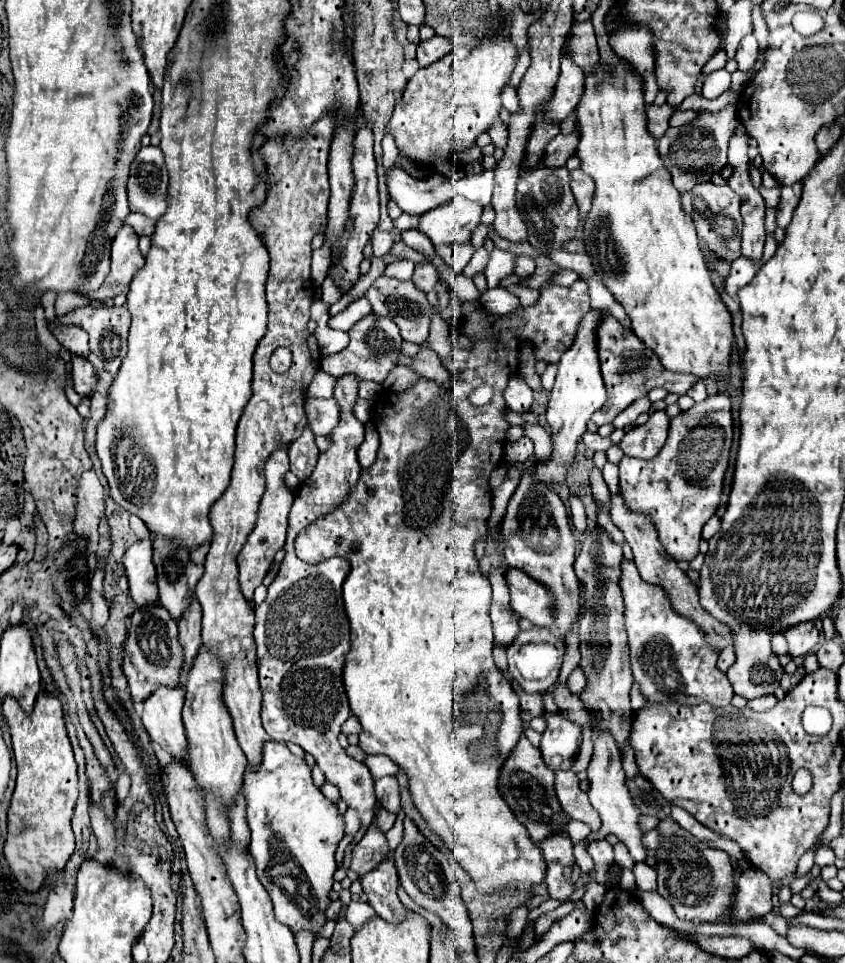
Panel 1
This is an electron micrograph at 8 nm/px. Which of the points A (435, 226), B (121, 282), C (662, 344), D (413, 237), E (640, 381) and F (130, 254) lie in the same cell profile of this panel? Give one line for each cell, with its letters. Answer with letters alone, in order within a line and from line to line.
A
B F
C
D
E

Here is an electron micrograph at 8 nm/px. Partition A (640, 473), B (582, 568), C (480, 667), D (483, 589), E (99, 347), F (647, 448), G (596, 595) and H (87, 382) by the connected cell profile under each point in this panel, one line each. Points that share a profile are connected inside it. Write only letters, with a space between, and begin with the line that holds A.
A
B G
C D
E
F
H

